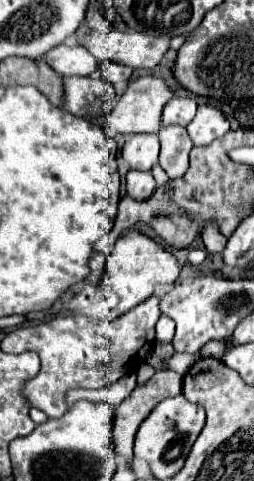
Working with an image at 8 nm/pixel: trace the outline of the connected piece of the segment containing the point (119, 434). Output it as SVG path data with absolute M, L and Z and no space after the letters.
M172 370L156 372L144 386L138 386L118 406L114 420L114 444L118 456L126 456L126 460L130 460L138 426L164 398L182 394L182 378L184 376Z

